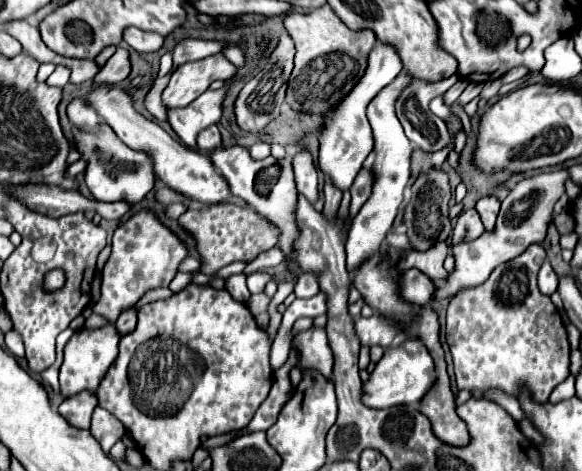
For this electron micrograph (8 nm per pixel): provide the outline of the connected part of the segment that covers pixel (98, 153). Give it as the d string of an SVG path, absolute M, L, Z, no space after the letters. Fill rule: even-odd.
M101 123L97 129L73 129L73 137L75 149L79 151L81 159L87 161L85 185L95 199L99 201L125 199L129 203L139 203L153 189L155 171L151 155L127 147L107 123Z

